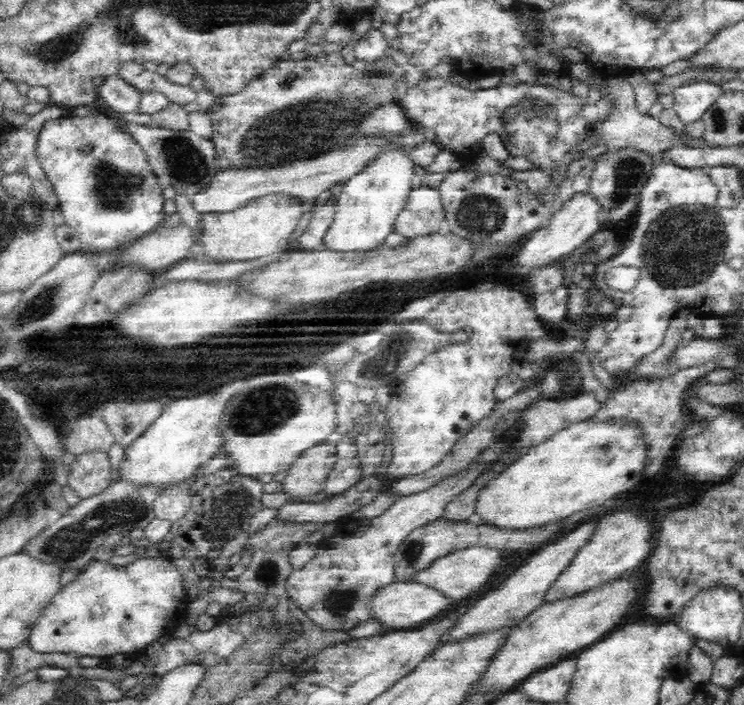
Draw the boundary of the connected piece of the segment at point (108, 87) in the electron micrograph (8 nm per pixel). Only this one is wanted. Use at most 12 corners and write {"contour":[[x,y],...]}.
{"contour":[[117,75],[98,89],[118,114],[140,114],[141,95]]}

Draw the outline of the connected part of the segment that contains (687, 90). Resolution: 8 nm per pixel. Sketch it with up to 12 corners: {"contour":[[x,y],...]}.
{"contour":[[695,79],[672,90],[685,123],[696,120],[721,86]]}

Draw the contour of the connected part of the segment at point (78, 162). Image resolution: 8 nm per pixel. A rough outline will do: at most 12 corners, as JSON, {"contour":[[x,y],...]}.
{"contour":[[97,112],[49,120],[38,154],[79,252],[168,219],[142,147]]}

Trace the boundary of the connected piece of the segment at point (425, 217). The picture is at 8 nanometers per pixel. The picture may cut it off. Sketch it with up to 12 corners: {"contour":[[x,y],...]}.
{"contour":[[416,185],[396,221],[402,238],[443,231],[447,216],[436,186]]}

